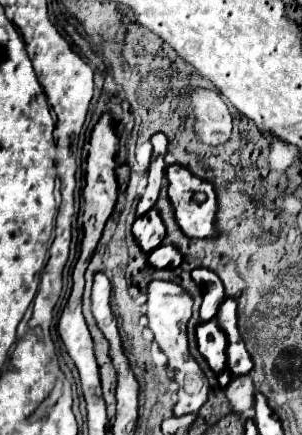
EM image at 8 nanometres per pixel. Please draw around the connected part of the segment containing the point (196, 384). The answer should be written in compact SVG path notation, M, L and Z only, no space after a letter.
M151 281L147 287L147 303L145 303L145 315L149 319L149 329L155 335L155 343L159 349L167 355L167 367L173 371L173 379L179 385L177 389L177 405L173 407L173 415L185 415L185 413L197 413L199 407L207 401L209 393L209 383L197 361L189 353L187 345L187 323L191 319L191 309L193 309L193 299L191 295L179 287L177 283L171 281Z

